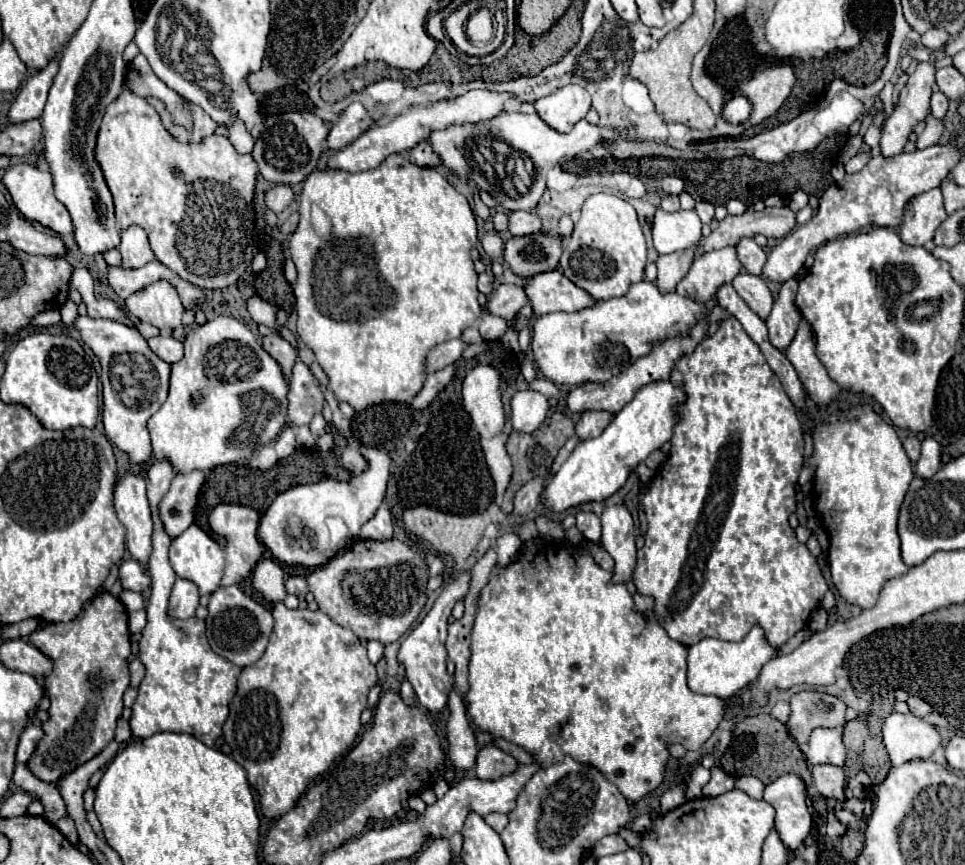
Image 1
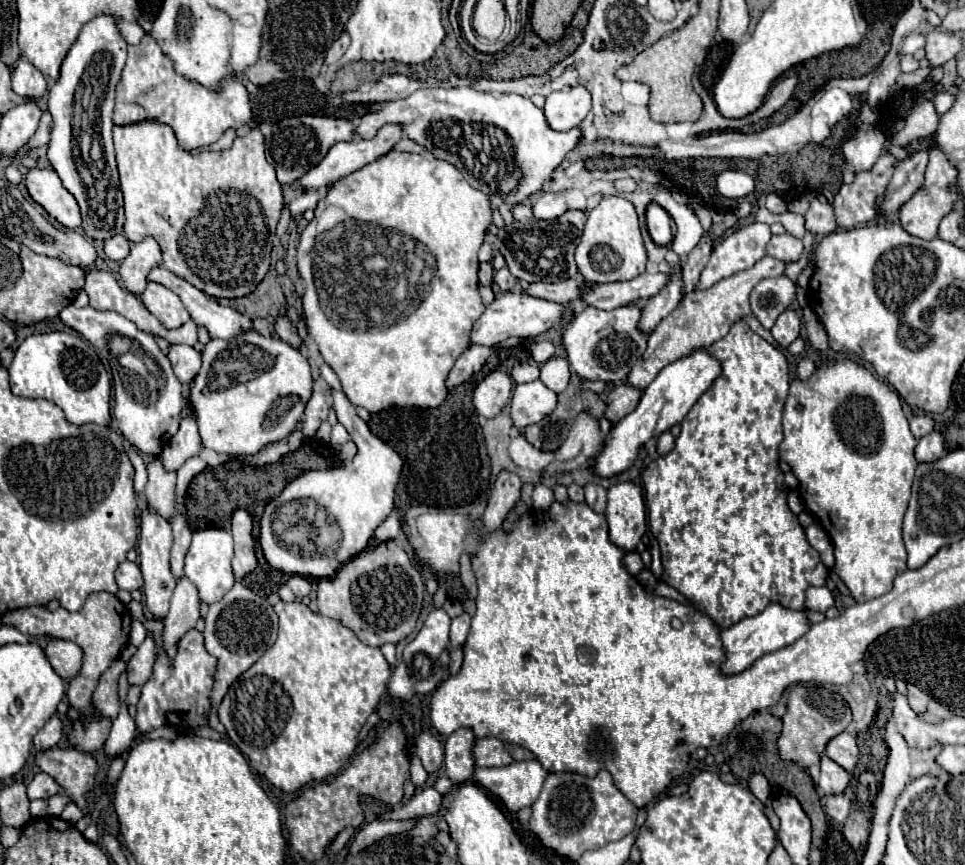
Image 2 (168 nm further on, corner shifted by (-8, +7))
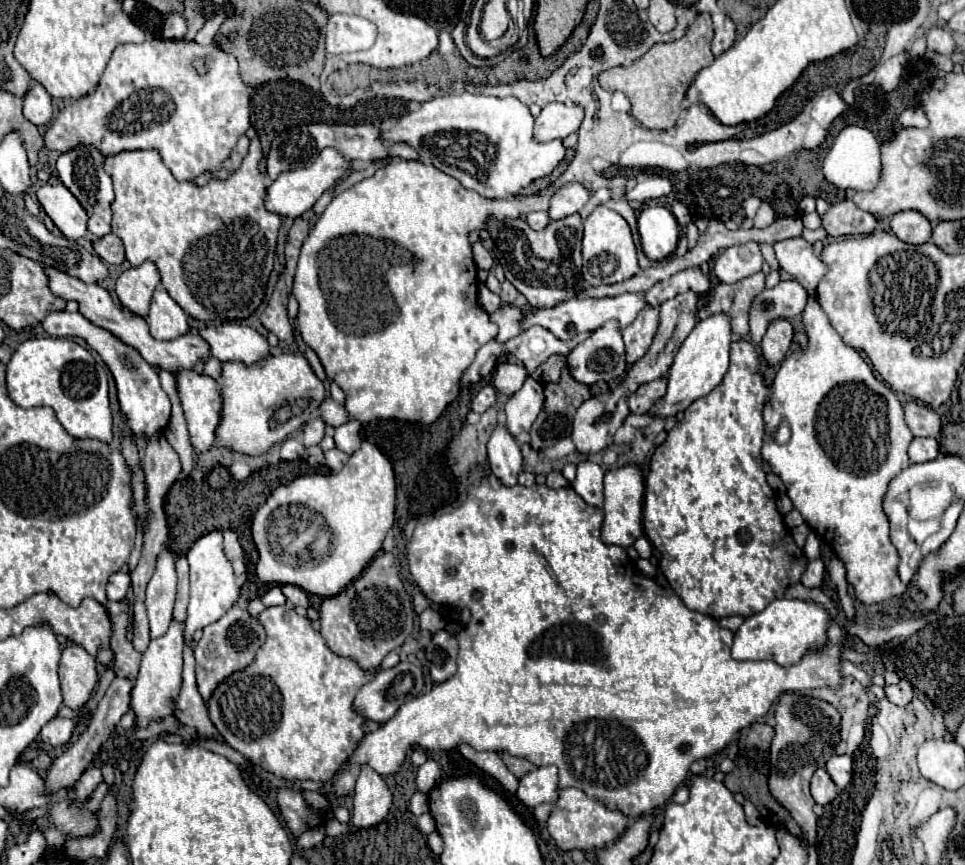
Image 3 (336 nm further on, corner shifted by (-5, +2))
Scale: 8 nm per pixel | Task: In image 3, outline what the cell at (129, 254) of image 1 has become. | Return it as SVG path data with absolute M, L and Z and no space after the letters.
M146 260L142 266L128 268L126 272L120 274L116 282L116 294L120 304L128 312L146 318L154 288L158 284L160 284L160 274L156 266L150 260Z

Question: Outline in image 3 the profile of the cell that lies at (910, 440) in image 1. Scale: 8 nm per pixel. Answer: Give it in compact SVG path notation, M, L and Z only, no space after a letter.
M912 400L912 402L904 404L904 412L906 412L906 424L914 436L938 438L940 416L936 414L936 410L932 410L930 406L926 406L922 402Z

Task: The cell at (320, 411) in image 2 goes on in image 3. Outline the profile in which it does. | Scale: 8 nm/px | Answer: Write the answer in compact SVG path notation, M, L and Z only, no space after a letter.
M320 418L316 420L310 420L304 424L304 438L302 438L302 444L308 448L308 446L314 446L314 444L320 444L320 440L324 438L324 422Z

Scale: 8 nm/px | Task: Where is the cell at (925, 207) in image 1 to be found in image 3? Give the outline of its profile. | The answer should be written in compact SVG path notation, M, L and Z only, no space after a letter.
M914 210L908 212L898 212L890 218L890 228L892 232L908 244L924 244L930 240L932 234L932 224Z

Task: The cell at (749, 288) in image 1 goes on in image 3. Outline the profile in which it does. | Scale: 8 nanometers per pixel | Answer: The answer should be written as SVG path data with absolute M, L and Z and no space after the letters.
M780 282L770 290L762 290L750 308L750 336L752 344L760 344L768 324L776 318L798 316L808 300L808 292L796 282Z

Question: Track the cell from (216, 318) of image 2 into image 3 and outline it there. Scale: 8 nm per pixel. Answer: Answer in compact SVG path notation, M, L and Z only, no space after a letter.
M222 322L198 332L210 344L212 356L220 362L242 362L244 366L252 366L270 356L266 338L240 322Z

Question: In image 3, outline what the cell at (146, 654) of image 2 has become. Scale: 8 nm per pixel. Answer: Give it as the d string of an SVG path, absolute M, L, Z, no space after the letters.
M120 612L116 616L110 618L112 622L112 638L110 638L110 648L114 652L114 674L122 676L122 678L130 678L136 680L138 668L140 668L140 658L142 654L138 654L132 644L126 640L126 628L130 624L130 616L126 612Z

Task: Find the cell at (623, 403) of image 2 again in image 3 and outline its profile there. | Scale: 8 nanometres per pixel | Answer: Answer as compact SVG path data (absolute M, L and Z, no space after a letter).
M658 378L654 382L642 384L636 390L636 394L628 400L630 412L632 414L644 414L644 412L648 412L654 406L654 402L658 402L658 398L662 398L662 394L666 394L666 378Z

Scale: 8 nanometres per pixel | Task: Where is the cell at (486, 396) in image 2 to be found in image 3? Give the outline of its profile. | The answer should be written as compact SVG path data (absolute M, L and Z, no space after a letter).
M484 386L472 400L472 410L482 414L496 402L496 390L492 386Z

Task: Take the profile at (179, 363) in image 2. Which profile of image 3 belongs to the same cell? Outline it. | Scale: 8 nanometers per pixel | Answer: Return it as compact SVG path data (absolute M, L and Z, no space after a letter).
M194 370L180 372L176 376L176 384L178 384L180 402L182 402L182 408L186 414L192 446L196 452L206 452L216 442L216 428L218 428L218 422L222 416L222 386L218 386L218 382L214 378L196 374Z

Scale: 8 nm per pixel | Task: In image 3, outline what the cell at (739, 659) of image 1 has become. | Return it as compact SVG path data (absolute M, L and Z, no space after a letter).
M780 598L774 600L766 610L750 616L736 630L732 658L734 660L774 660L780 666L790 666L802 660L810 650L820 650L828 644L830 614L818 602Z

